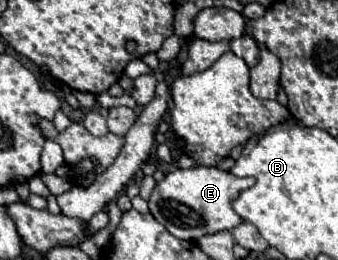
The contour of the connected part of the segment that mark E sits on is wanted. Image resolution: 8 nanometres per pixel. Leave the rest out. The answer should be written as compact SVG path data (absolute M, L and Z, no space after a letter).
M197 166L191 170L173 170L161 182L157 182L153 194L149 196L149 212L157 222L169 228L169 232L183 240L199 240L205 234L215 234L219 230L233 230L243 220L231 208L231 200L249 186L253 178L237 178L225 170Z

